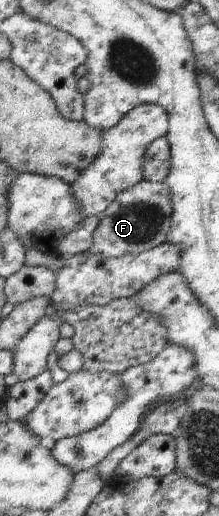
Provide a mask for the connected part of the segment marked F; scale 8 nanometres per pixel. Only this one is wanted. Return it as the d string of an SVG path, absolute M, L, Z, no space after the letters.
M142 180L130 189L118 194L113 204L105 211L93 237L92 253L103 253L106 257L138 255L169 241L173 225L173 197L166 182Z

